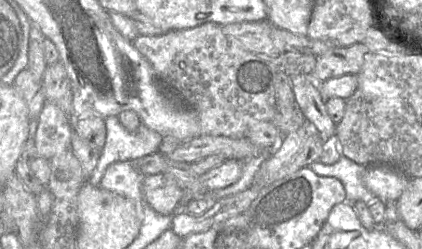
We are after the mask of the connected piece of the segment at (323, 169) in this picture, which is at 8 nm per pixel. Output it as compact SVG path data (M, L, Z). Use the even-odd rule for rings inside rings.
M343 155L334 164L326 165L320 162L314 162L309 167L317 175L335 177L340 180L344 186L347 201L350 203L362 201L368 206L378 200L364 184L364 175L367 171L367 167Z

